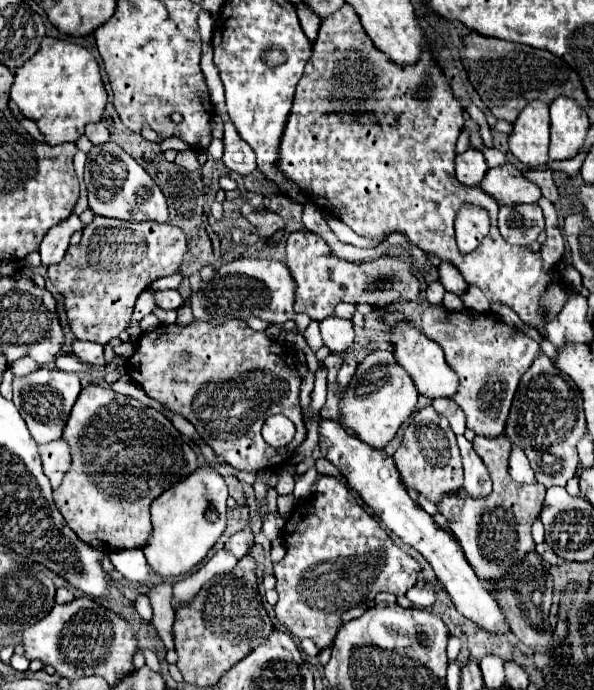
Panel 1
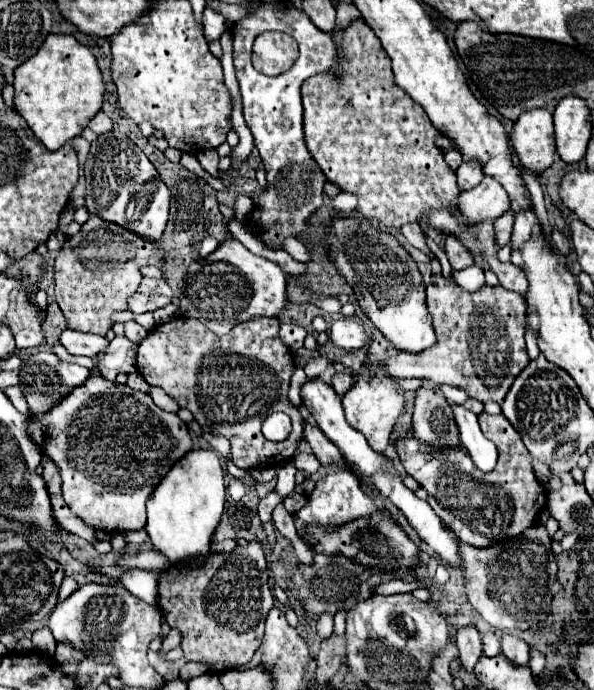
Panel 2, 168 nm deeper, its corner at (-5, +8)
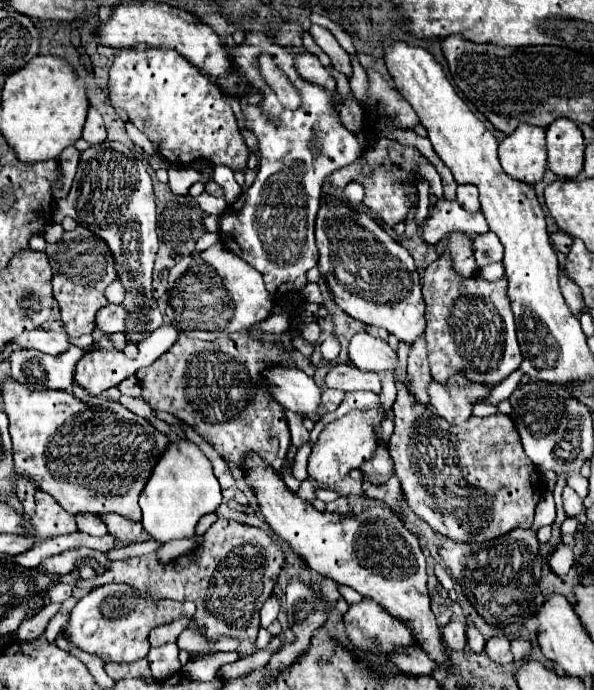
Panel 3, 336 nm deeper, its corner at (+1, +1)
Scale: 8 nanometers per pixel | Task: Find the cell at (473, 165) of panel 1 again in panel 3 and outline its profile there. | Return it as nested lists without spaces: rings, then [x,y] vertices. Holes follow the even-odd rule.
[[[459,185],[457,187],[457,201],[461,203],[461,207],[465,211],[479,211],[481,203],[479,203],[479,193],[475,185]]]

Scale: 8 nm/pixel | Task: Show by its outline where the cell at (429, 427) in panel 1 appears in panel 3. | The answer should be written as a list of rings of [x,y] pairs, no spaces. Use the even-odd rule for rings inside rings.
[[[421,335],[419,339],[415,339],[415,343],[409,349],[409,375],[413,377],[409,389],[411,393],[417,397],[419,403],[429,405],[429,397],[427,397],[427,383],[431,381],[431,373],[427,367],[427,341],[425,335]]]

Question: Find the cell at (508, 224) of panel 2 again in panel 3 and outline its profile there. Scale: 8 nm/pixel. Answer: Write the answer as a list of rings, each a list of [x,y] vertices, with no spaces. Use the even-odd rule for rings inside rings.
[[[483,233],[475,237],[473,241],[473,251],[475,251],[475,261],[479,267],[485,267],[489,263],[499,263],[503,257],[503,245],[499,243],[495,233]]]

